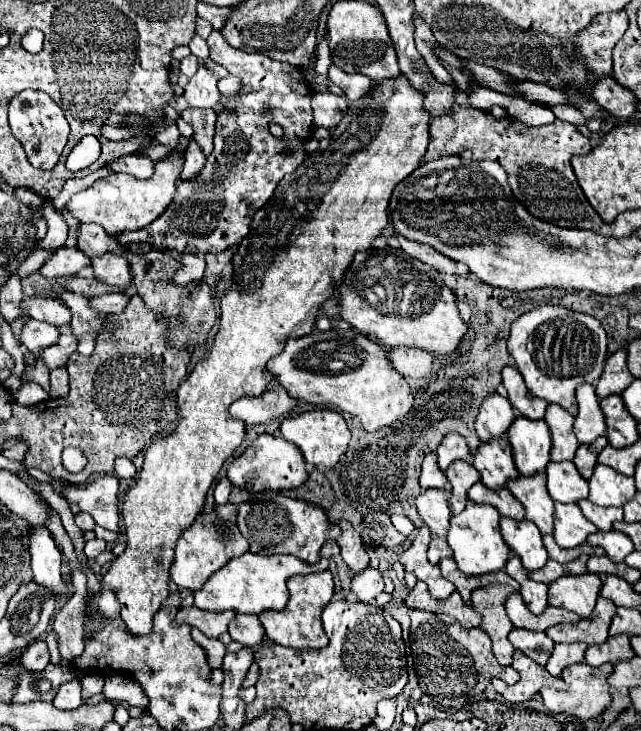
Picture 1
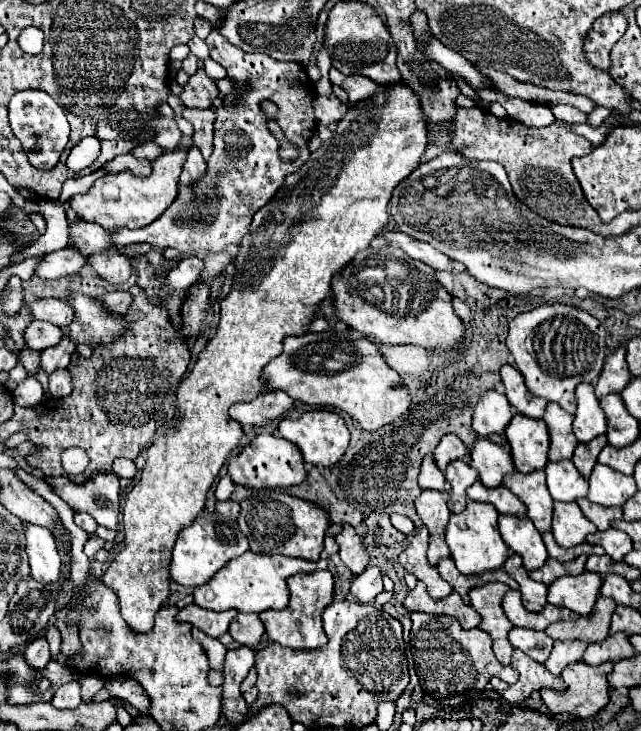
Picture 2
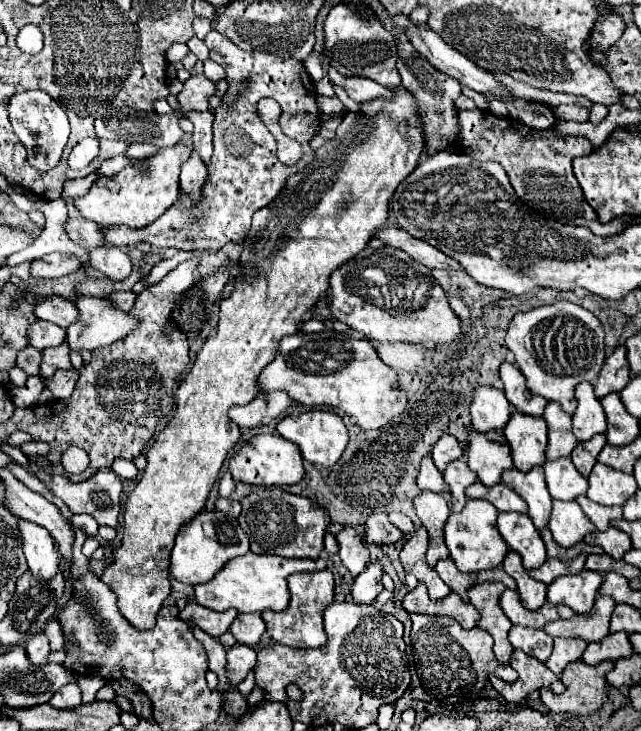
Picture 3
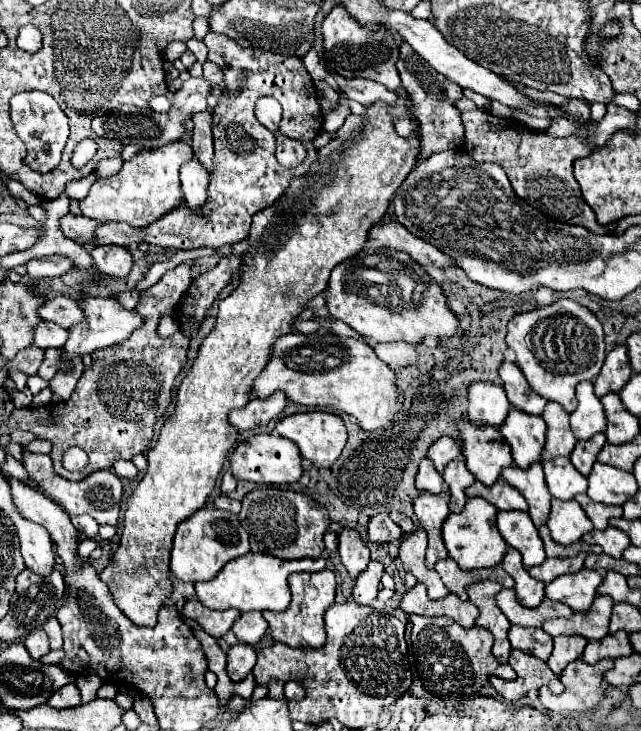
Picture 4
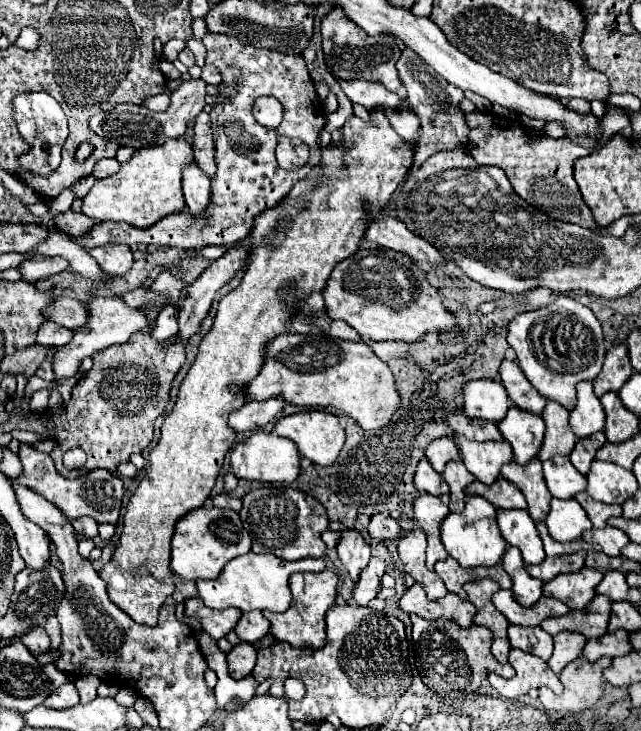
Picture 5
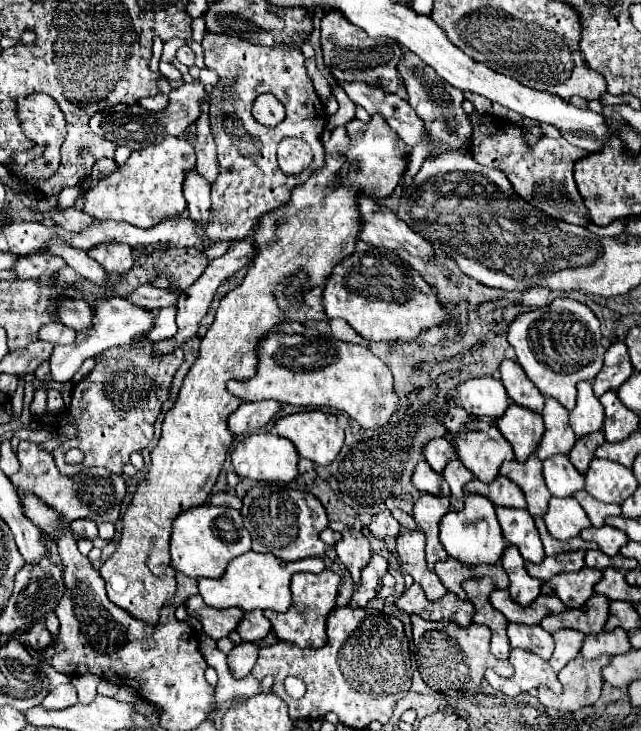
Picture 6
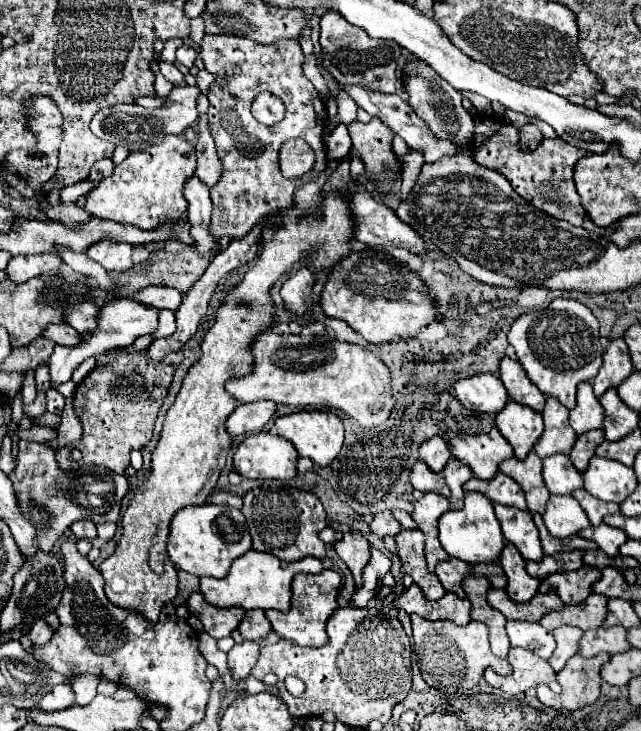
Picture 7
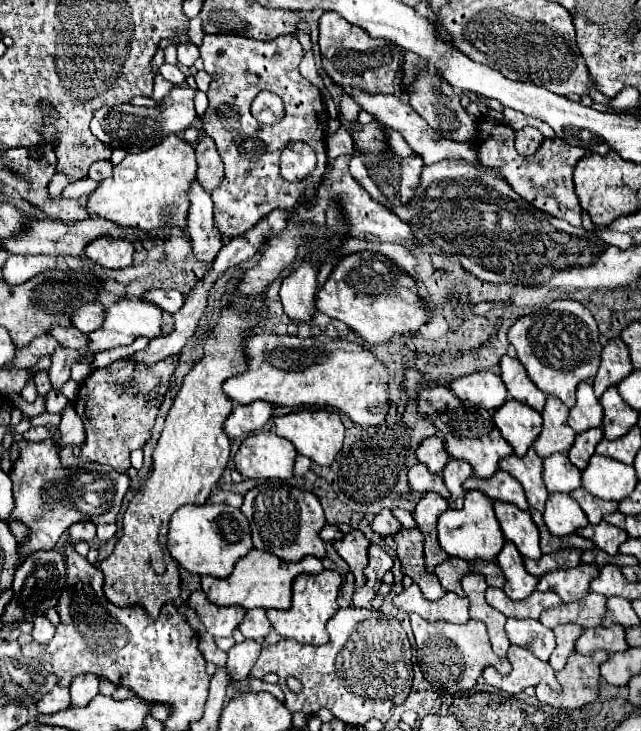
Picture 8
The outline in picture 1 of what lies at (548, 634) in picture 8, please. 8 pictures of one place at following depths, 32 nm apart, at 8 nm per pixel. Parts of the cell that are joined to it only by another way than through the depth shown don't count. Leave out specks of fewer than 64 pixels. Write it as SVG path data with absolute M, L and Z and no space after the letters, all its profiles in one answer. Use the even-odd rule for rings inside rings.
M514 628L508 638L516 650L530 656L536 664L546 666L550 654L552 654L554 642L544 632L530 632L530 630Z

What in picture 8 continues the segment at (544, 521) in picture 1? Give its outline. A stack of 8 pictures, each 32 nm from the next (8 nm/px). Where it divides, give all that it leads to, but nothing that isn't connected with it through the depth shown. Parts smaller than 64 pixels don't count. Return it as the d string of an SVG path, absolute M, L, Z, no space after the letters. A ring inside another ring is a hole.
M530 448L524 458L518 458L516 454L512 454L510 458L504 458L500 462L500 470L508 472L512 478L516 478L522 484L528 506L532 510L544 512L544 502L548 498L548 490L542 482L542 458L538 458L538 454L534 454L534 448Z

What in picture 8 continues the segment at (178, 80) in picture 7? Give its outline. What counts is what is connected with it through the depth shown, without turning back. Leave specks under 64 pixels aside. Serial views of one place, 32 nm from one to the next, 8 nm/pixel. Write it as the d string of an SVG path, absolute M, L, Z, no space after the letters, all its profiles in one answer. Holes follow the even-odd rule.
M162 64L160 74L172 84L184 84L184 80L186 80L186 76L178 70L178 66L172 66L172 64Z

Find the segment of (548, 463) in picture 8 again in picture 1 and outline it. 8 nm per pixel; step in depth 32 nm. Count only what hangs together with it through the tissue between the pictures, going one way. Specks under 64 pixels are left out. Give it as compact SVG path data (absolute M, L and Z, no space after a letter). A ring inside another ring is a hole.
M550 462L546 476L548 494L554 502L572 504L588 498L588 482L574 470L574 462Z

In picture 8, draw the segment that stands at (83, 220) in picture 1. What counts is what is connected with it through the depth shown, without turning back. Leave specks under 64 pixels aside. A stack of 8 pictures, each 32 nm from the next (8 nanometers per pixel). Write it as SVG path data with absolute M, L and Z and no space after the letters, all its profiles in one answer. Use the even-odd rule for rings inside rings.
M168 134L160 144L144 150L144 152L136 152L136 154L128 154L118 166L114 166L114 174L112 178L106 178L98 184L98 188L88 196L88 212L90 214L96 214L100 218L106 218L106 220L112 220L120 226L132 226L132 228L138 228L138 230L168 230L168 228L184 228L186 226L186 210L188 210L188 202L186 202L186 186L190 186L190 182L196 178L196 156L194 156L194 148L192 144L188 144L182 136L178 134Z

